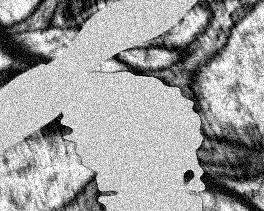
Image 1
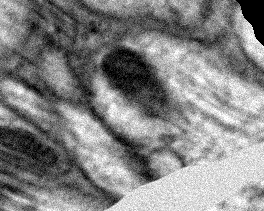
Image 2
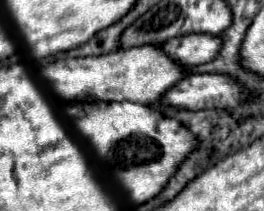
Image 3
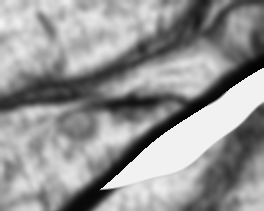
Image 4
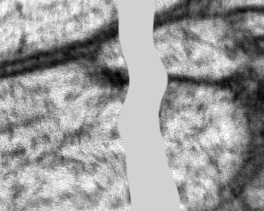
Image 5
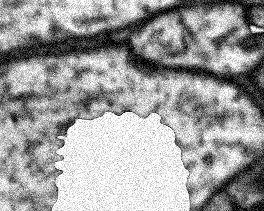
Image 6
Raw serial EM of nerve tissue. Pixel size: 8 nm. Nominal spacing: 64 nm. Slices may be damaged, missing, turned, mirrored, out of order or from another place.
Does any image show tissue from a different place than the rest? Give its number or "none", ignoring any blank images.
none

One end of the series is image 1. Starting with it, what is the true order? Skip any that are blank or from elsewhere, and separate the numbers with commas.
1, 2, 3, 4, 5, 6

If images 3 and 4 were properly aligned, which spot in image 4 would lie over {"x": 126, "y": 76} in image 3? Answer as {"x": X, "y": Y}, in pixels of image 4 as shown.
{"x": 168, "y": 74}

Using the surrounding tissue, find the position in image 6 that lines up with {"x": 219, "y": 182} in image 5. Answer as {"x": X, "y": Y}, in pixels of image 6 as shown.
{"x": 208, "y": 177}

